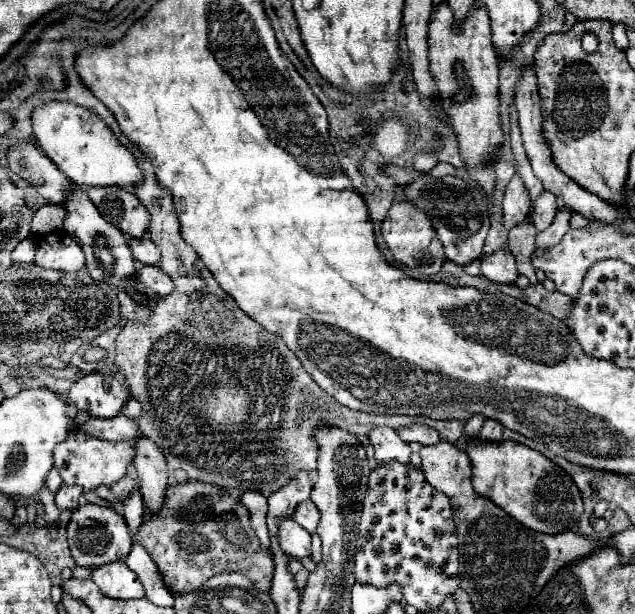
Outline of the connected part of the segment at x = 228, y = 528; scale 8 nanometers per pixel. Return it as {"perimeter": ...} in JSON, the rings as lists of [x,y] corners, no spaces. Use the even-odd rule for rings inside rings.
{"perimeter":[[[185,482],[185,484],[169,486],[165,490],[165,502],[163,502],[163,508],[159,510],[159,514],[143,512],[143,522],[137,528],[137,532],[133,534],[133,542],[143,546],[149,552],[149,556],[153,558],[153,562],[157,564],[157,568],[161,572],[165,586],[171,592],[177,592],[177,594],[193,592],[193,590],[201,588],[211,576],[221,574],[221,572],[241,572],[255,584],[257,590],[269,592],[269,584],[273,578],[273,558],[269,552],[265,552],[259,546],[259,540],[249,524],[247,508],[233,496],[219,490],[219,486],[215,486],[215,484]]]}

